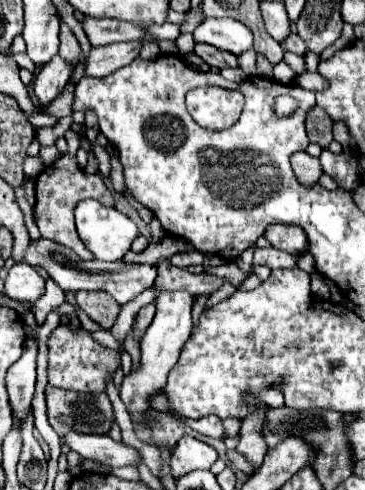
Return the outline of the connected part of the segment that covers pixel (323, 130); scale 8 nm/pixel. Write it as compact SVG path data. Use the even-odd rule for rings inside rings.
M306 120L306 132L308 132L310 142L318 144L320 148L328 148L330 142L334 140L332 126L334 126L332 120L318 120L318 124L308 124L308 120Z

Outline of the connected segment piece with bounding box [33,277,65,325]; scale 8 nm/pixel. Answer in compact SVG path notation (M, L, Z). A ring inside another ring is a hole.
M51 277L46 279L45 293L34 303L34 316L38 325L42 325L47 315L65 302L65 292Z

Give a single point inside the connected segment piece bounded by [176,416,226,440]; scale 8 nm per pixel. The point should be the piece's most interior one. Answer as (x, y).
(211, 426)

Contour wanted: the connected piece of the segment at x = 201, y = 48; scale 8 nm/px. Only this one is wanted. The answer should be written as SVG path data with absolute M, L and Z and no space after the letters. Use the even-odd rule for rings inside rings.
M196 44L194 48L194 54L200 56L206 64L210 64L212 68L236 68L238 62L236 62L236 56L230 54L230 52L224 52L224 50L218 50L214 46L208 46L208 44Z

